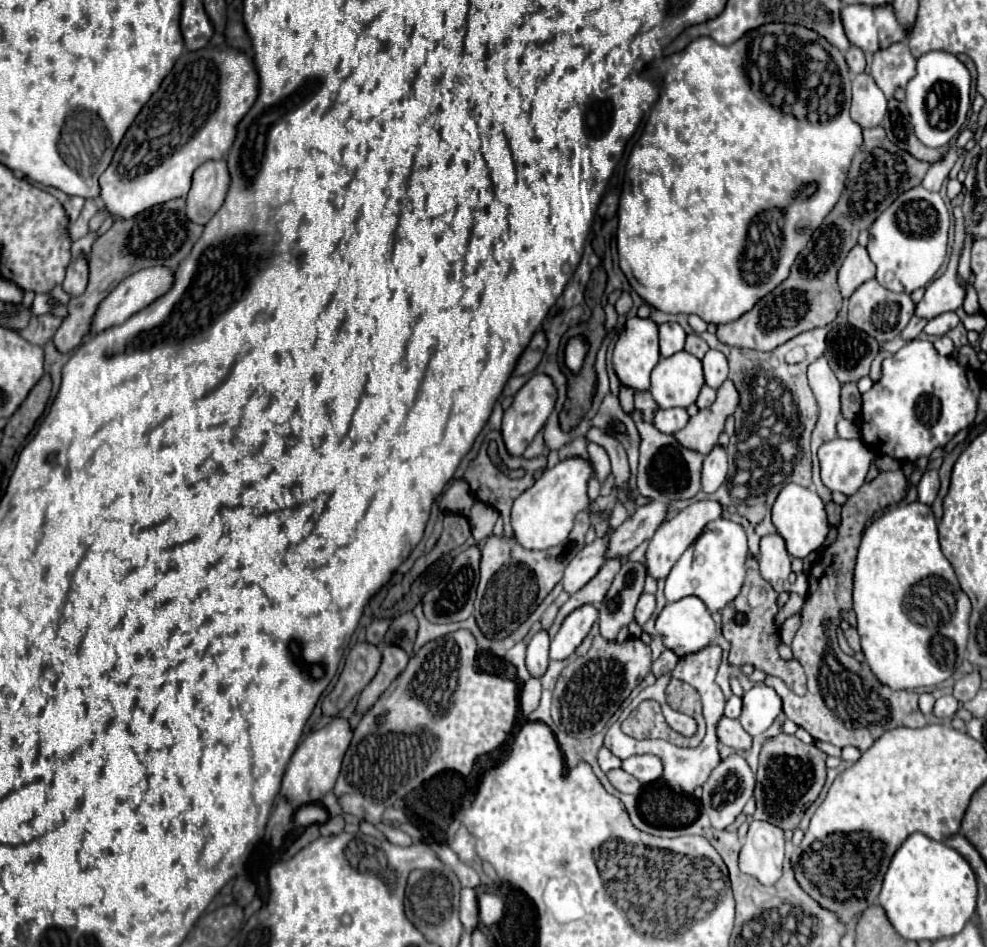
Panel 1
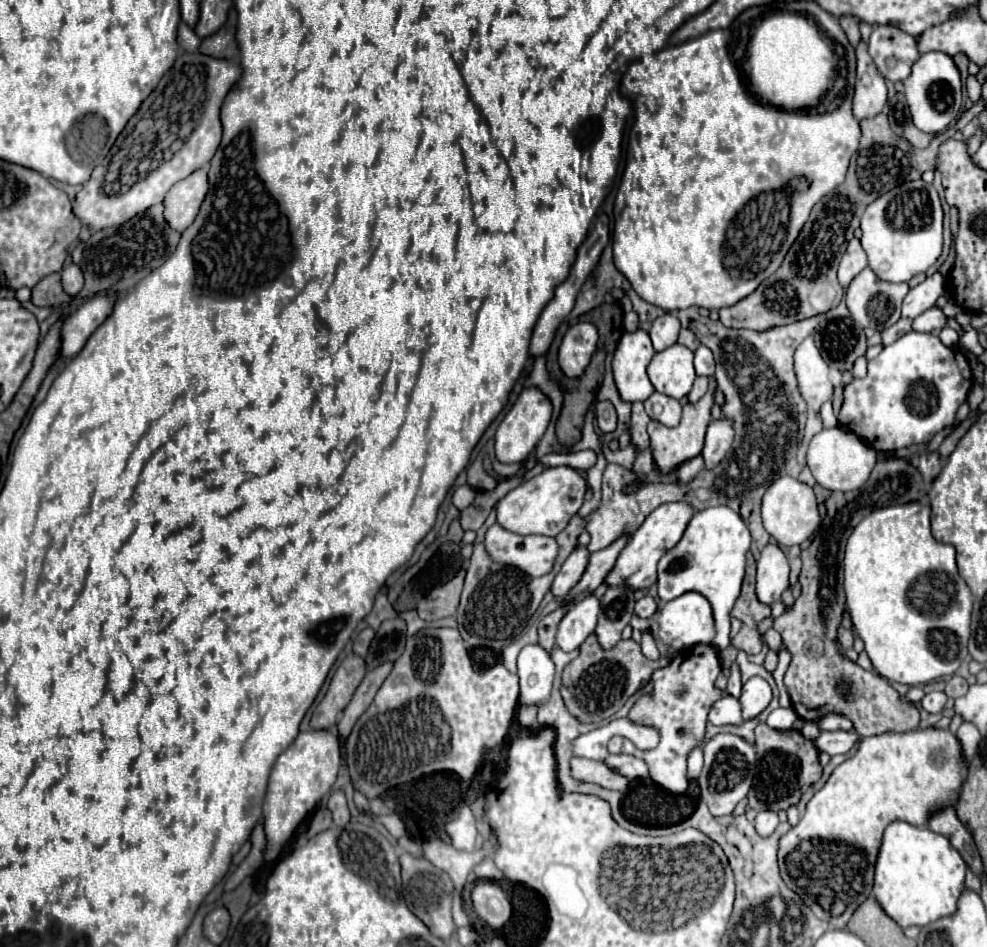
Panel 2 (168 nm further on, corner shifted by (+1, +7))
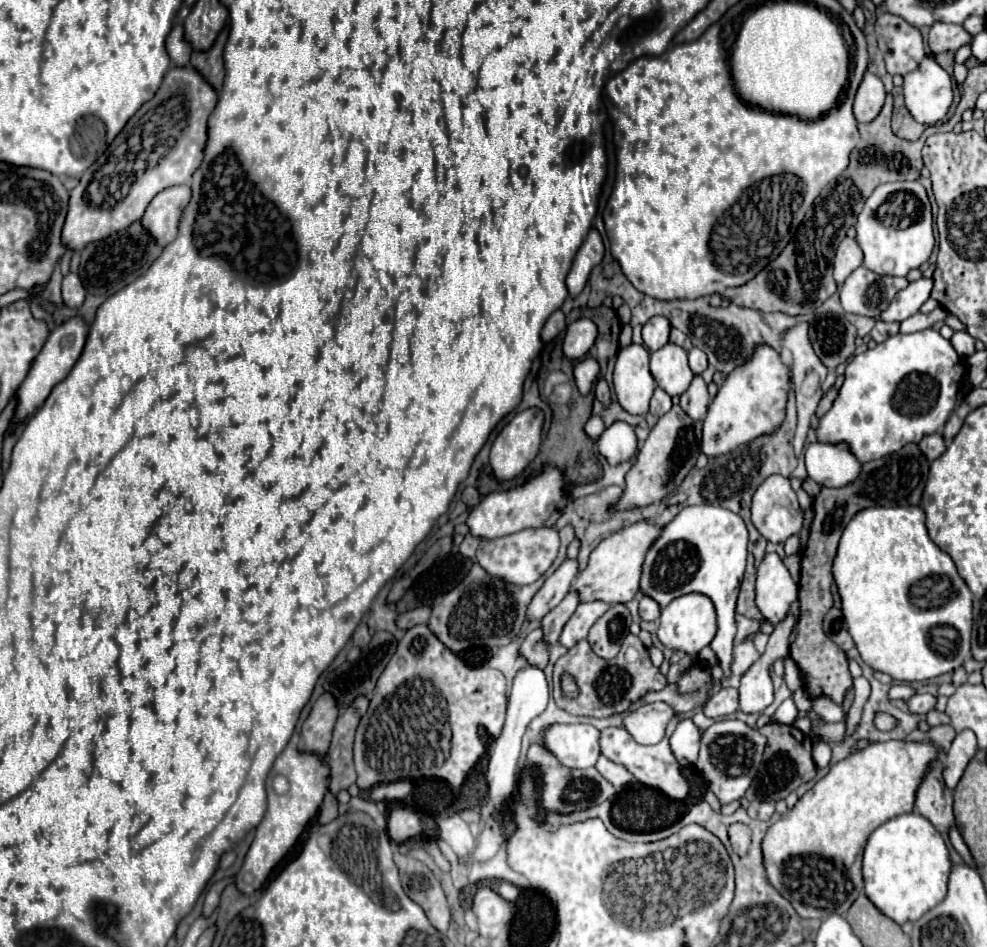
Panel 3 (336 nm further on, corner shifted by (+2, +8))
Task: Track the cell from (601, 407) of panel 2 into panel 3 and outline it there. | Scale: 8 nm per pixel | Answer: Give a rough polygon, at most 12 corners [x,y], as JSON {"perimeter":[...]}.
{"perimeter":[[604,379],[596,383],[596,399],[608,407],[610,391]]}

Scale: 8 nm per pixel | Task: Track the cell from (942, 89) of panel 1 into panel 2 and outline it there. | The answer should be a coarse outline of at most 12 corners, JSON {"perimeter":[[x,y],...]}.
{"perimeter":[[921,54],[903,86],[913,124],[943,132],[961,114],[961,76]]}

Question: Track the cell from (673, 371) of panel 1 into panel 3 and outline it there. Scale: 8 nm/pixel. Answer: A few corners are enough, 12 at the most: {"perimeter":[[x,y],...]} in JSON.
{"perimeter":[[668,343],[650,355],[652,375],[668,395],[690,381],[688,351]]}

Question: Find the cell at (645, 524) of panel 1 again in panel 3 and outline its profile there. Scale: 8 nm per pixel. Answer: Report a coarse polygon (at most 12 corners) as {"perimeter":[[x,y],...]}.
{"perimeter":[[570,591],[544,619],[544,639],[554,645],[562,627],[580,603],[578,591]]}

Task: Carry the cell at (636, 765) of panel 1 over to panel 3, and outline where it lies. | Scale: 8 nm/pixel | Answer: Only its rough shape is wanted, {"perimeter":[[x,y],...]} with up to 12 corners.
{"perimeter":[[604,755],[596,769],[614,785],[624,787],[634,775]]}

